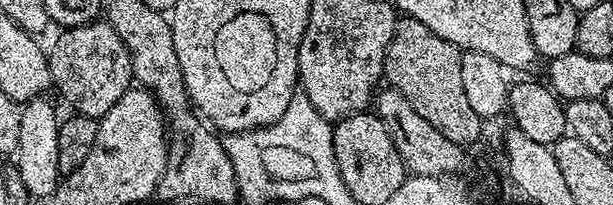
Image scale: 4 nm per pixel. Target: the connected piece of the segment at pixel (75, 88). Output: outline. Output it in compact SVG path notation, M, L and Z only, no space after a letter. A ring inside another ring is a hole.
M104 19L81 25L75 29L62 29L54 46L48 49L50 80L53 88L71 105L79 117L100 119L132 88L134 72L128 47L120 35Z

